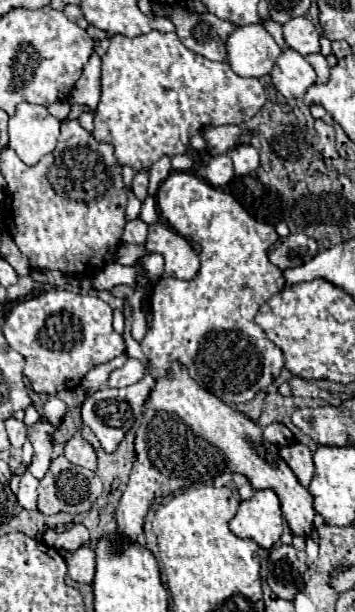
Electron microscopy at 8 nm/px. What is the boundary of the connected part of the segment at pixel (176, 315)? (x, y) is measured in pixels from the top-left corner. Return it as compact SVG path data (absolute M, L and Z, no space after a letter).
M172 172L158 188L156 202L160 216L188 240L200 244L200 270L190 282L160 278L152 290L152 328L140 342L148 362L160 372L170 372L174 362L180 362L198 386L214 394L226 404L250 402L262 388L272 384L284 366L284 356L266 338L264 330L254 322L258 308L276 292L286 288L284 274L268 260L268 248L280 238L274 226L256 222L230 194L210 186L204 178L192 172Z

